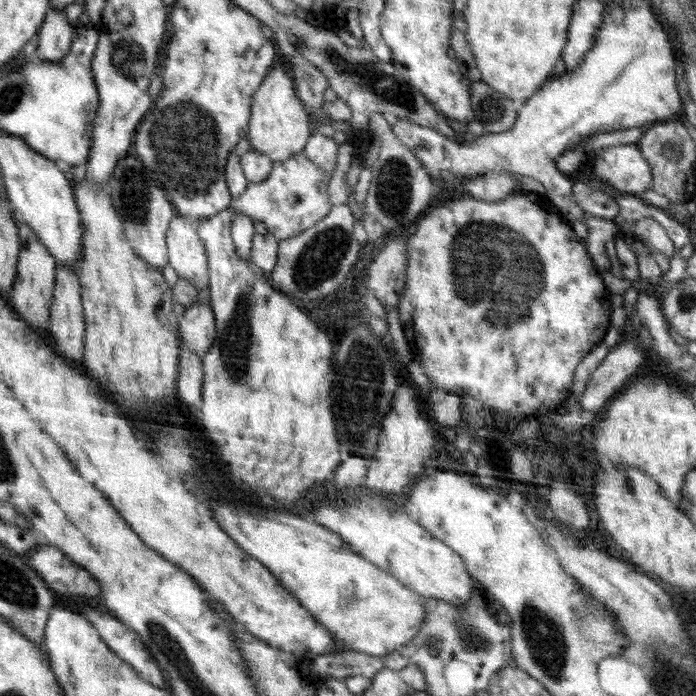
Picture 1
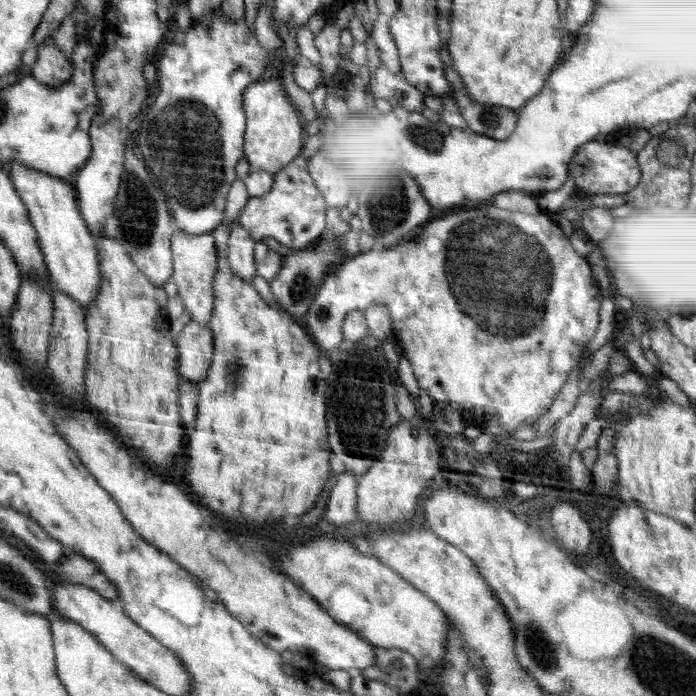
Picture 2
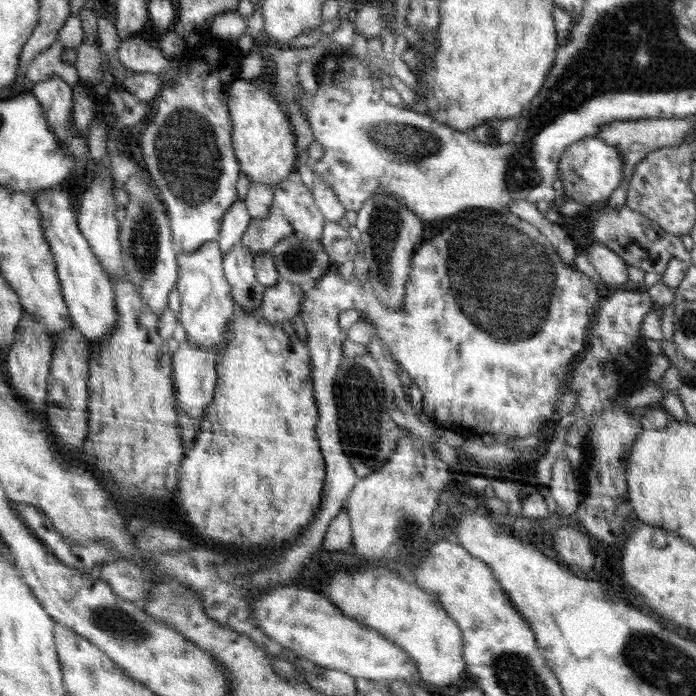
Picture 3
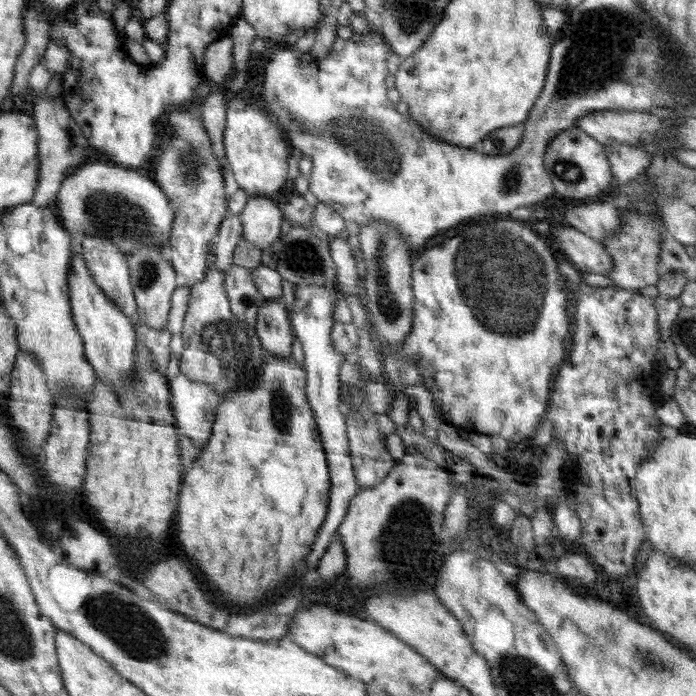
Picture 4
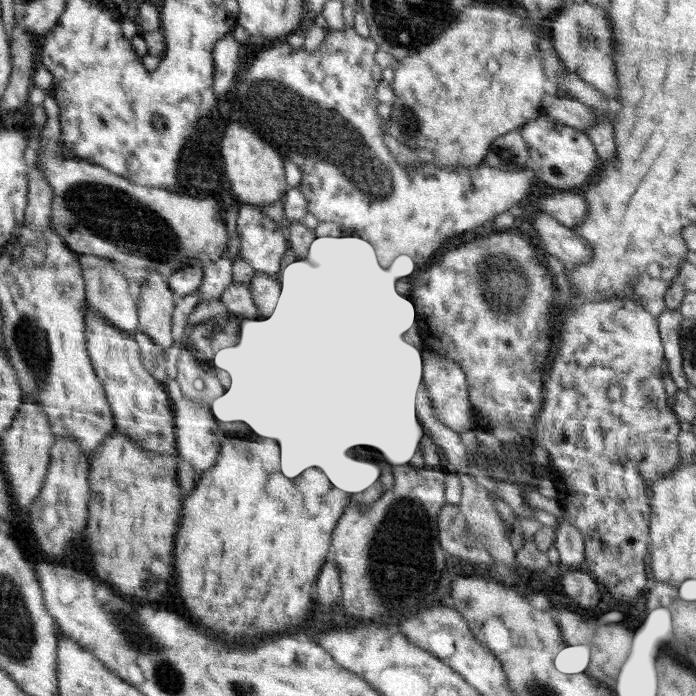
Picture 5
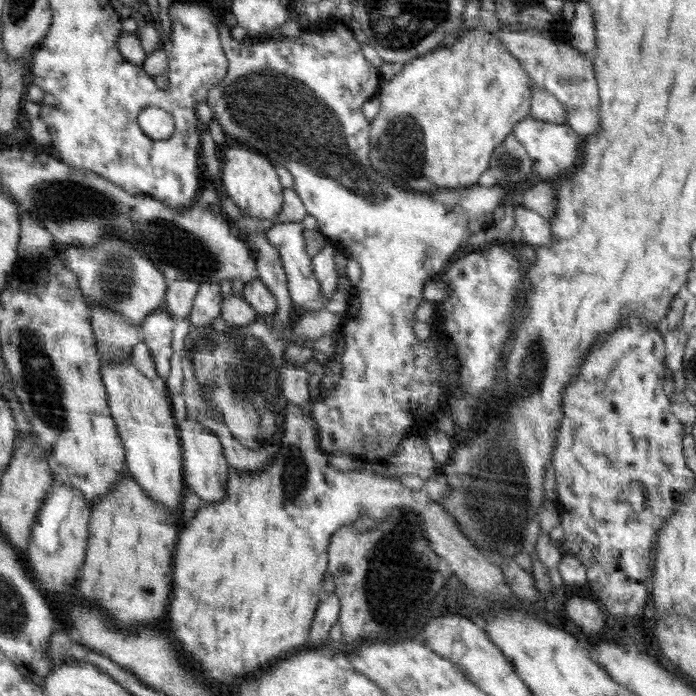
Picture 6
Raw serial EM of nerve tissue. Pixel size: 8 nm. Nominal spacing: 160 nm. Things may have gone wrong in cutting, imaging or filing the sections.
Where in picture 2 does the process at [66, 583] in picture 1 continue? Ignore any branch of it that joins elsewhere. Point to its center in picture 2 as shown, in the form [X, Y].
[78, 570]

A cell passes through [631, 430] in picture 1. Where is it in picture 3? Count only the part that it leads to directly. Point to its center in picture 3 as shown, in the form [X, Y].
[674, 475]

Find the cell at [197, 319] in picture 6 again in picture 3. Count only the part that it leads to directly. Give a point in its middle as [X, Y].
[235, 223]

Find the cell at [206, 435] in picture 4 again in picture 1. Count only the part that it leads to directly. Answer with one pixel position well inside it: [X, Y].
[199, 325]

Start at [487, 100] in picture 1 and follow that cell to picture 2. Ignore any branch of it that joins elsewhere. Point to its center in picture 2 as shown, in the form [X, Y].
[497, 122]

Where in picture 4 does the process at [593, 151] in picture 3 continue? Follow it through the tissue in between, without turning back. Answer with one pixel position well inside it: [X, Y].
[577, 164]

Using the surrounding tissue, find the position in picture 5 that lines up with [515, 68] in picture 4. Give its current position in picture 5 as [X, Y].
[515, 68]

